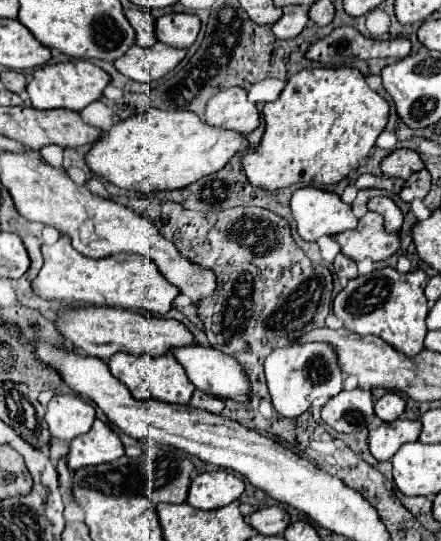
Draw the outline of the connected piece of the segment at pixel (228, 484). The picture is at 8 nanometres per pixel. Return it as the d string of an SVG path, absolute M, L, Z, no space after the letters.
M227 470L197 474L189 488L187 502L199 510L217 510L237 500L245 490L245 482Z

